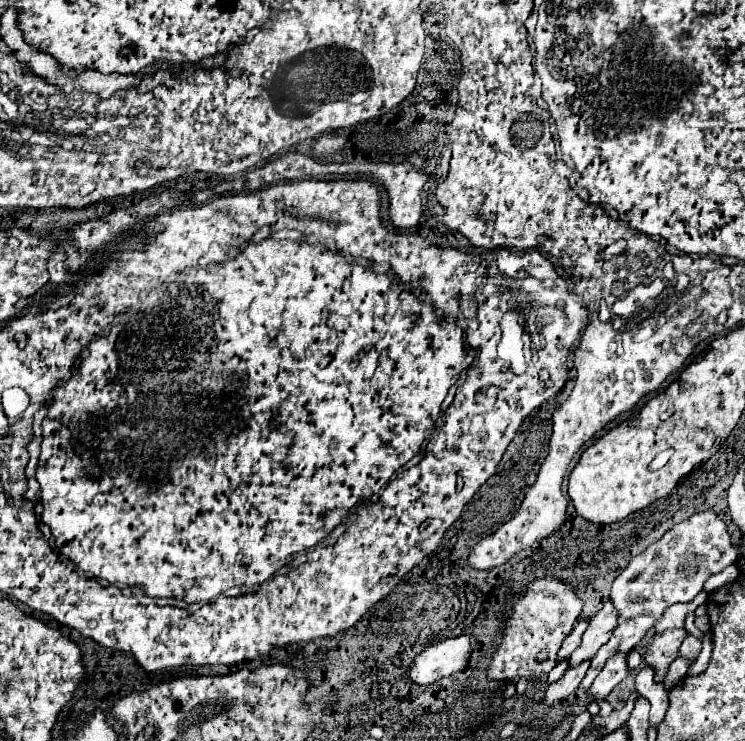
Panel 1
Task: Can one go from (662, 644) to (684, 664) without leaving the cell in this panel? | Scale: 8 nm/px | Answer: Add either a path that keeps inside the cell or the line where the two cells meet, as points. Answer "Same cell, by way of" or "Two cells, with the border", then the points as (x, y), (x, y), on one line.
Two cells, with the border (664, 684), (665, 674), (667, 674), (670, 665), (679, 657)

